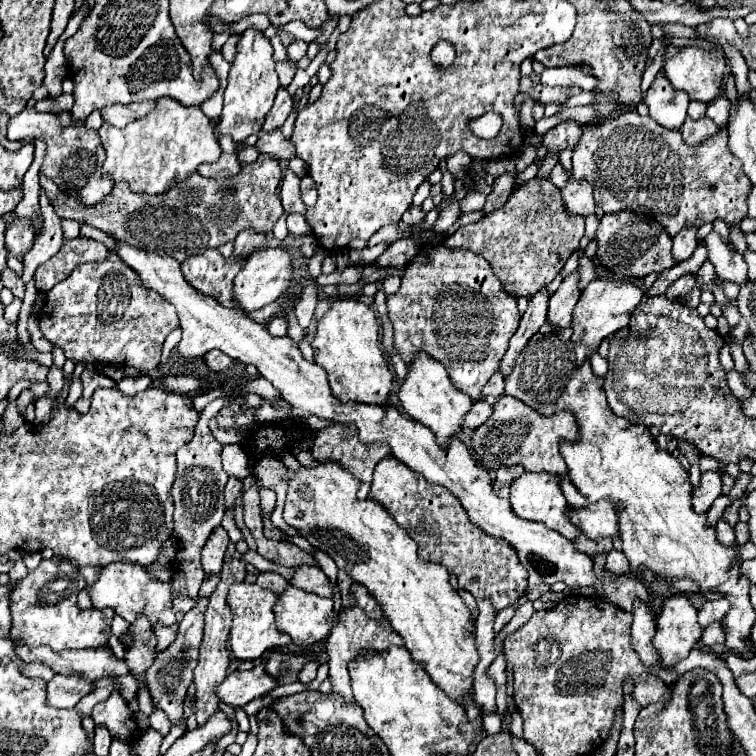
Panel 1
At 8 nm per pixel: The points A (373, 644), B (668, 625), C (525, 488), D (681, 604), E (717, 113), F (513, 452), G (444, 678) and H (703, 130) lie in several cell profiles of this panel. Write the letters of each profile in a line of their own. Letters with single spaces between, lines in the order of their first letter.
A
B D
C
E
F
G
H

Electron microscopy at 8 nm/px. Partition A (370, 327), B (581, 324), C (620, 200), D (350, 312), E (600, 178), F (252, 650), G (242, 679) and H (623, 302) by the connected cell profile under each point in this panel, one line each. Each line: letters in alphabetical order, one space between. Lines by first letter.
A D
B H
C E
F
G

